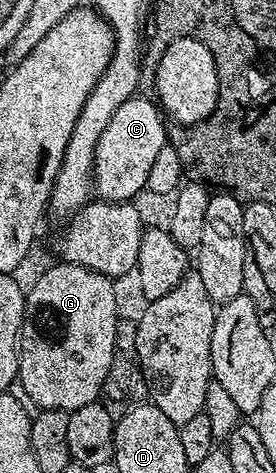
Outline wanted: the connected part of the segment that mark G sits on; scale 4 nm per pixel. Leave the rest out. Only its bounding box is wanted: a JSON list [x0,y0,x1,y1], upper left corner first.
[18,264,118,413]

